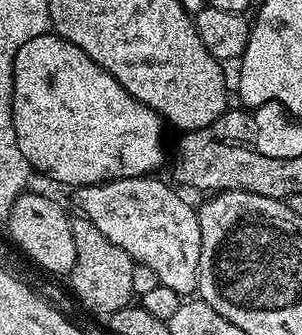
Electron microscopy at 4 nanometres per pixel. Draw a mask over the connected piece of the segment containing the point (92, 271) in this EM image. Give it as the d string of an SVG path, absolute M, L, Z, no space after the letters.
M82 214L72 220L72 233L74 234L74 254L76 264L72 267L70 279L72 279L71 295L88 312L96 316L107 318L113 316L118 310L129 307L133 303L134 285L133 275L135 263L122 250L122 246L114 246L98 226L94 226Z

